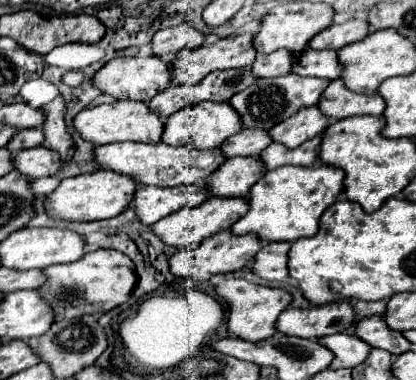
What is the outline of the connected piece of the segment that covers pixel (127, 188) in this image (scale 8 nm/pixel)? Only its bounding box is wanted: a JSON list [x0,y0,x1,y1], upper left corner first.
[45,169,135,221]

